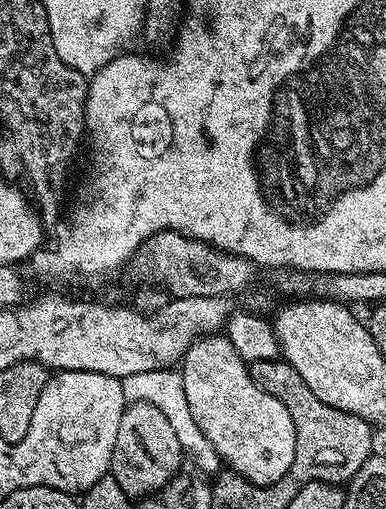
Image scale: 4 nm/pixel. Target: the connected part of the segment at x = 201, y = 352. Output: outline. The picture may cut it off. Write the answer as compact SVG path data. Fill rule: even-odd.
M204 335L184 355L185 399L197 427L213 443L220 462L254 485L276 485L295 458L295 428L285 403L256 385L246 361L226 335Z

